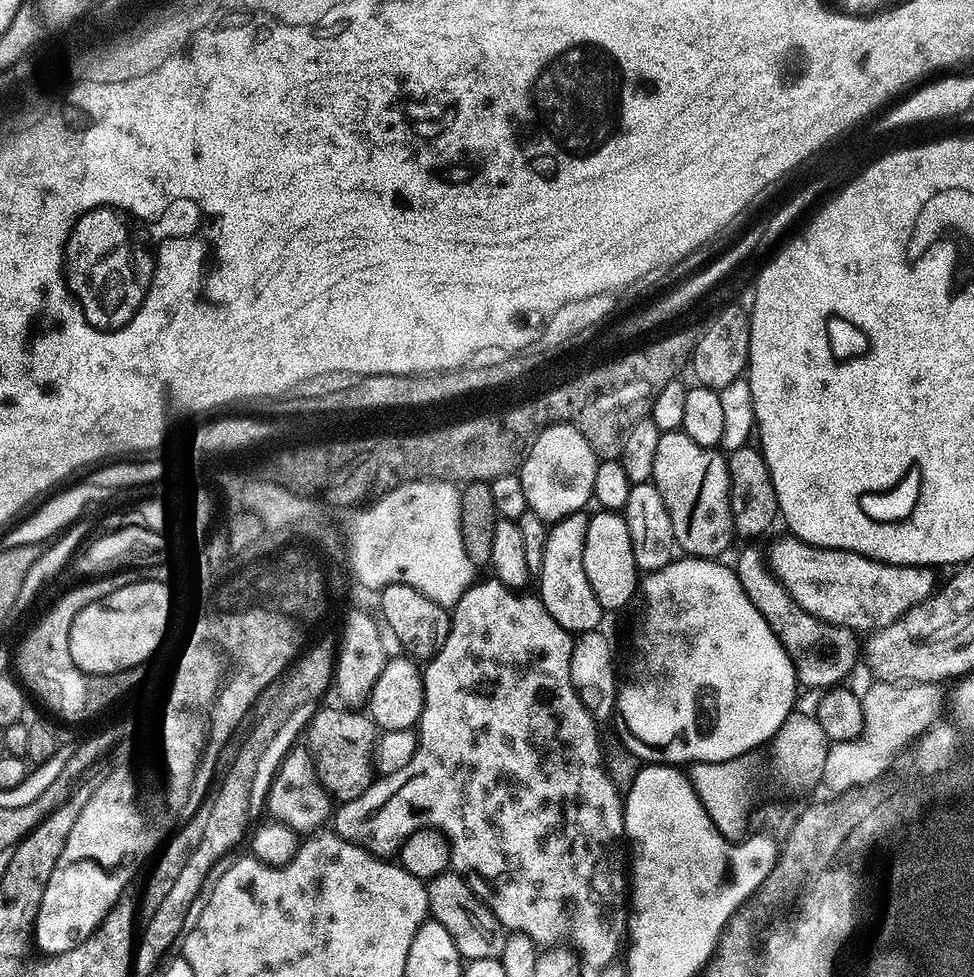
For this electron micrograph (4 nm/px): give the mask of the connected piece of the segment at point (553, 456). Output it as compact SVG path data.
M569 422L549 424L532 441L518 475L526 490L528 507L546 522L555 522L575 512L583 512L593 499L598 457L582 429Z

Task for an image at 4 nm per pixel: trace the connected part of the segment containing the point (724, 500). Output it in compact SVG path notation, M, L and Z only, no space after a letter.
M682 430L661 432L651 482L656 485L669 511L675 547L692 558L723 557L723 552L734 541L725 453L698 446L698 442Z

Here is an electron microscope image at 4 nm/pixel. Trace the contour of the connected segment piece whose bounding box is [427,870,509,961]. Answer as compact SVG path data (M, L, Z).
M455 870L438 874L432 880L427 881L427 886L431 919L446 926L446 934L450 934L450 938L454 938L454 946L458 946L461 957L465 961L481 960L482 958L499 960L508 941L509 933L483 899L472 893L471 886Z

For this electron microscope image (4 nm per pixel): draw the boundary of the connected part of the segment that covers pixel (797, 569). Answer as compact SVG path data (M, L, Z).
M785 535L785 540L770 552L770 564L780 580L788 587L788 593L794 597L801 606L819 620L837 624L843 628L851 628L857 634L871 634L881 628L898 622L914 606L927 600L938 587L938 581L931 567L914 564L884 564L880 560L872 560L850 550L837 548L815 548L796 539L795 536Z

